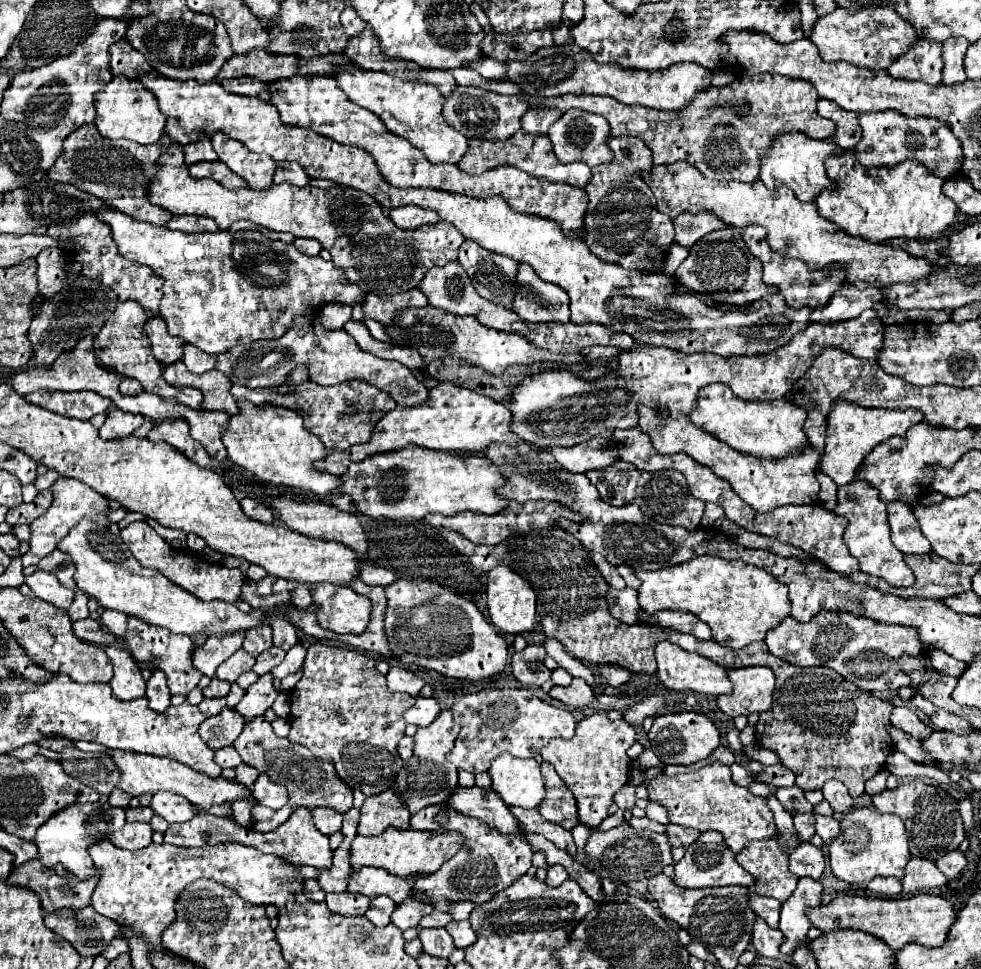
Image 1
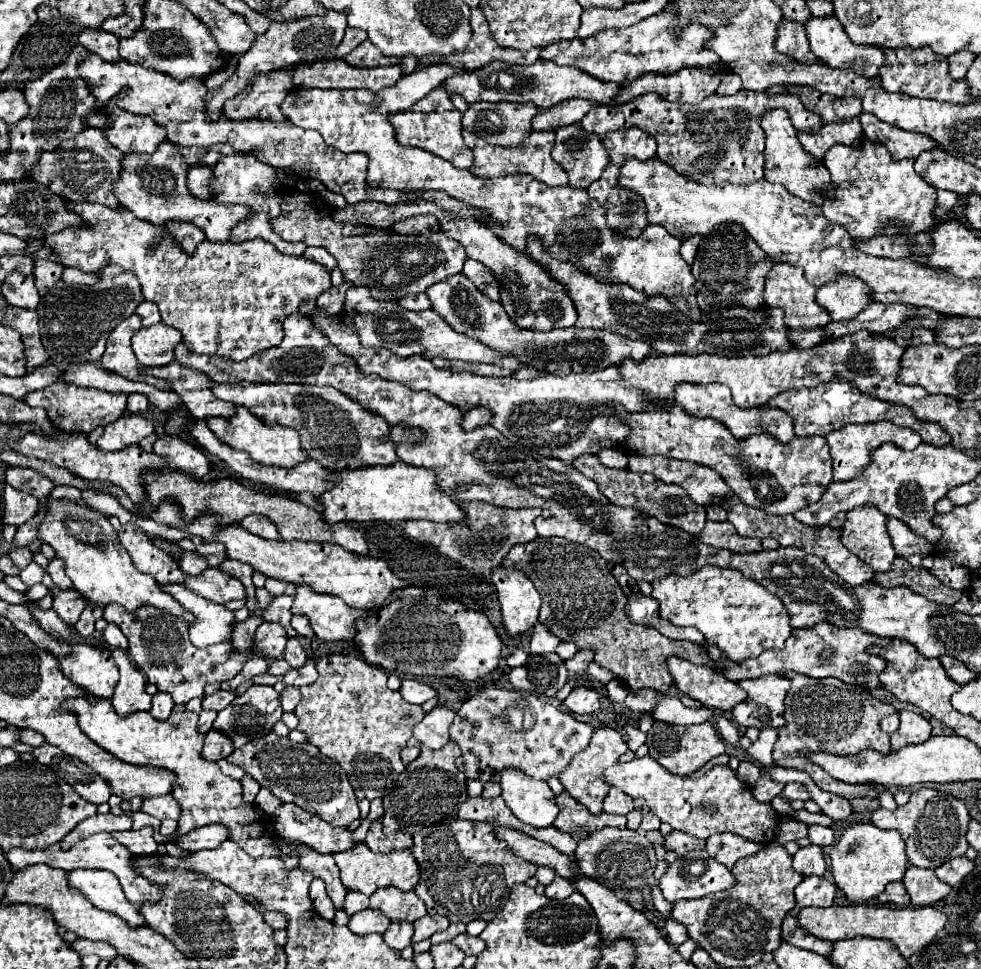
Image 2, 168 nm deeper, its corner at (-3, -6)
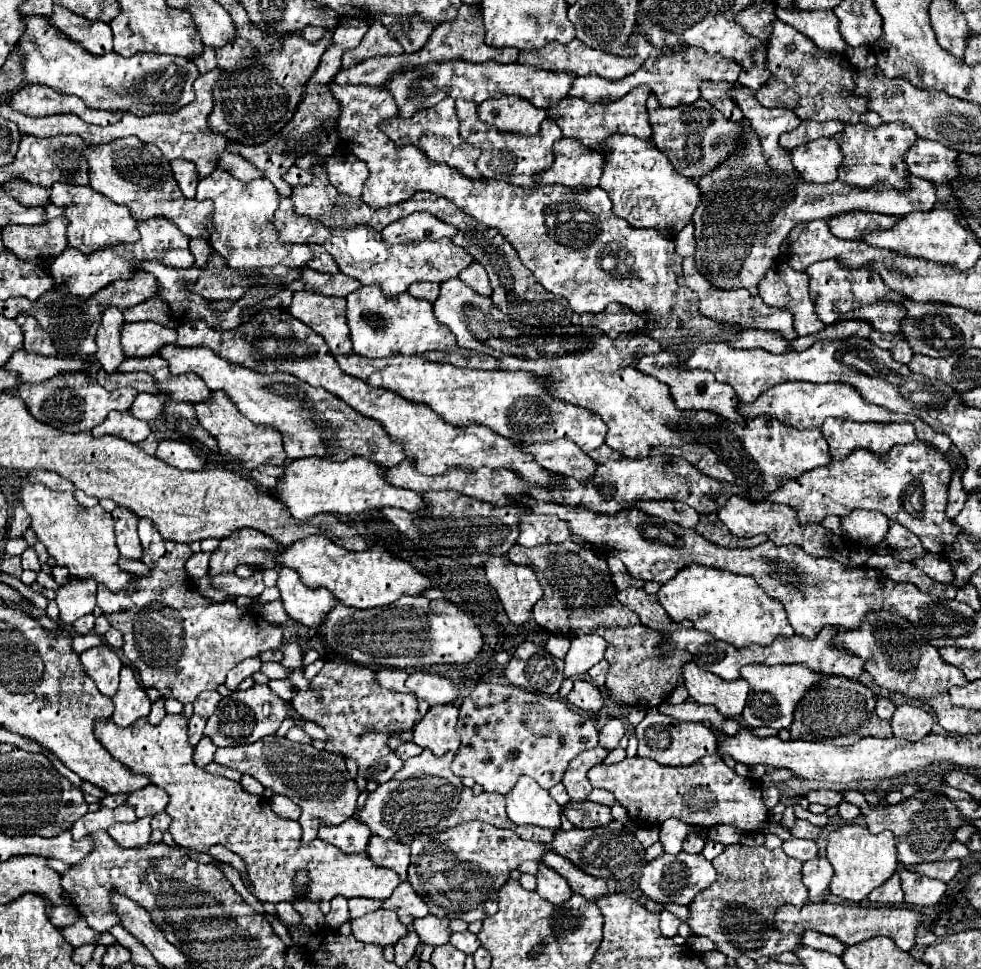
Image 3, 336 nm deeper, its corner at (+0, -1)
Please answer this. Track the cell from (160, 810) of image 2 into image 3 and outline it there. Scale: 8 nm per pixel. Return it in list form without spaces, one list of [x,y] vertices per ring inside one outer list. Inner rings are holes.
[[[149,784],[137,792],[131,792],[127,798],[127,804],[135,808],[135,814],[139,818],[141,816],[155,816],[157,812],[163,812],[167,808],[169,796],[159,786]]]

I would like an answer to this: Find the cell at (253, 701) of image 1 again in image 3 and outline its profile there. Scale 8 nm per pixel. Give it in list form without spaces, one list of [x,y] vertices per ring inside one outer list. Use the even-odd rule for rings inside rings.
[[[253,684],[249,690],[237,690],[225,696],[213,716],[207,720],[205,726],[205,736],[213,740],[217,746],[243,746],[257,742],[263,736],[275,734],[277,728],[281,726],[285,716],[293,716],[297,720],[297,726],[303,722],[295,710],[287,708],[285,702],[267,686],[267,684]]]

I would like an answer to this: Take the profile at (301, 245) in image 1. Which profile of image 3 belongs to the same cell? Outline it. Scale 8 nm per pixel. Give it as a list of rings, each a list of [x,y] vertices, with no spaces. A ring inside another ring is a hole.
[[[311,244],[309,248],[313,250],[313,258],[307,262],[309,268],[313,268],[317,272],[329,272],[329,274],[337,274],[339,272],[335,260],[331,258],[331,254],[321,244]]]

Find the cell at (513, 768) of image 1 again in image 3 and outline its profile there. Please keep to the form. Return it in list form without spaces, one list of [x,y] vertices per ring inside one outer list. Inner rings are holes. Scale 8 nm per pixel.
[[[521,776],[513,790],[505,794],[507,816],[515,824],[561,828],[561,806],[533,778]]]

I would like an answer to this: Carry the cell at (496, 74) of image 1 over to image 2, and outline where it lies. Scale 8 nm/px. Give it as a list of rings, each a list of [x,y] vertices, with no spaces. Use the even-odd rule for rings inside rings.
[[[432,65],[424,71],[414,71],[410,75],[404,75],[396,85],[382,89],[382,91],[328,91],[328,89],[294,89],[292,95],[282,103],[284,115],[302,129],[314,129],[318,131],[326,145],[332,145],[340,149],[342,153],[366,153],[370,163],[368,163],[368,185],[370,187],[380,187],[380,189],[396,189],[396,191],[444,191],[446,195],[462,201],[466,207],[474,207],[480,211],[480,215],[490,217],[496,223],[508,223],[504,225],[506,231],[494,231],[498,239],[514,247],[518,253],[528,255],[526,241],[528,237],[538,237],[542,241],[542,247],[548,255],[556,259],[564,259],[576,265],[576,269],[582,269],[596,277],[602,283],[626,283],[632,285],[638,291],[644,291],[646,295],[664,295],[666,299],[678,303],[678,309],[690,317],[690,321],[700,321],[700,311],[696,303],[696,289],[694,289],[694,275],[690,271],[690,265],[680,257],[680,241],[672,237],[664,227],[660,225],[648,225],[638,237],[622,237],[612,231],[612,227],[606,223],[606,209],[596,203],[594,199],[588,197],[586,191],[580,191],[576,187],[548,187],[528,175],[508,175],[508,177],[498,177],[490,179],[480,187],[480,177],[472,175],[466,169],[456,169],[452,163],[416,147],[404,147],[396,143],[395,129],[388,121],[388,115],[406,111],[412,107],[418,99],[428,95],[432,89],[438,87],[444,79],[452,75],[462,75],[466,71],[452,71],[452,67],[444,65]]]

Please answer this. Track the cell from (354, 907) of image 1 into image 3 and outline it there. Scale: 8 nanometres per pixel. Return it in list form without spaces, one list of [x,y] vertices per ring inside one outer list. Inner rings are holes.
[[[375,910],[373,914],[365,914],[361,918],[351,920],[351,932],[361,942],[375,942],[381,946],[395,944],[401,936],[405,936],[407,928],[399,922],[393,910]]]

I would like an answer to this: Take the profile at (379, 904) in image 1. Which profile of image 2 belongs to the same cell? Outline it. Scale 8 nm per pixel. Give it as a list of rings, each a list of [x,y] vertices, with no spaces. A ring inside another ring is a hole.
[[[392,923],[388,931],[384,933],[384,941],[394,949],[394,951],[404,951],[412,943],[414,927],[410,923]]]

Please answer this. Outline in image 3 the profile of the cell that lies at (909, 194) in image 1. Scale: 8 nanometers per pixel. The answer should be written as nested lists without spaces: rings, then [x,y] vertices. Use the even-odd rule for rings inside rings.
[[[903,122],[881,124],[873,128],[869,124],[845,124],[843,134],[839,134],[839,148],[843,154],[843,164],[839,166],[839,180],[855,188],[873,188],[875,184],[887,182],[897,192],[909,192],[909,170],[905,170],[905,150],[913,146],[917,136]]]

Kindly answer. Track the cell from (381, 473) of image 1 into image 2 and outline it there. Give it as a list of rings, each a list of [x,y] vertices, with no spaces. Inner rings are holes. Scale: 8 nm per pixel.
[[[402,461],[388,467],[362,467],[354,471],[340,471],[332,477],[334,487],[318,497],[324,507],[322,519],[326,523],[340,521],[408,521],[428,519],[436,523],[458,523],[464,521],[464,511],[446,497],[438,487],[432,471],[406,465]]]

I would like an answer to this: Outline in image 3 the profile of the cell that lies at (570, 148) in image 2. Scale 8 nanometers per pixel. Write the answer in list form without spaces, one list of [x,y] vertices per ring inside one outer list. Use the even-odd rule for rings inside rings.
[[[561,138],[553,144],[553,154],[553,166],[537,176],[539,186],[563,184],[569,188],[593,188],[599,184],[601,166],[605,166],[605,158],[601,152],[591,150],[575,138]]]

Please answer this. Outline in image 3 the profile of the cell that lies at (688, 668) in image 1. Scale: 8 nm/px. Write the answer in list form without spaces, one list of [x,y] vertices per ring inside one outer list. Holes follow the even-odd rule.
[[[687,662],[683,664],[683,680],[689,696],[695,702],[711,704],[727,718],[741,714],[749,692],[749,684],[743,678],[729,682],[699,668],[695,662]]]

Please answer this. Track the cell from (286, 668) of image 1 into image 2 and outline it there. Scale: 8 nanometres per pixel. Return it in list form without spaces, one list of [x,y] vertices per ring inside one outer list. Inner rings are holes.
[[[308,659],[304,667],[300,669],[292,669],[290,673],[284,675],[284,683],[286,685],[292,685],[292,687],[304,687],[304,685],[310,685],[318,679],[318,671],[314,667],[314,659]]]

